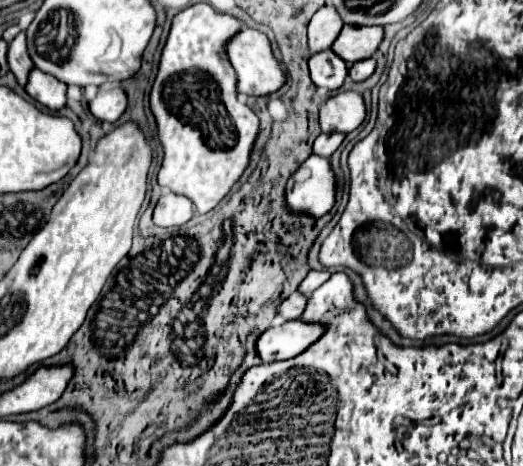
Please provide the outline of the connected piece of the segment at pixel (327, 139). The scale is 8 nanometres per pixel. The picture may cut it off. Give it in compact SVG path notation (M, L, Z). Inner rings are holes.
M322 133L322 135L316 137L312 149L320 157L330 157L340 147L340 143L344 141L344 137L346 137L344 133Z

